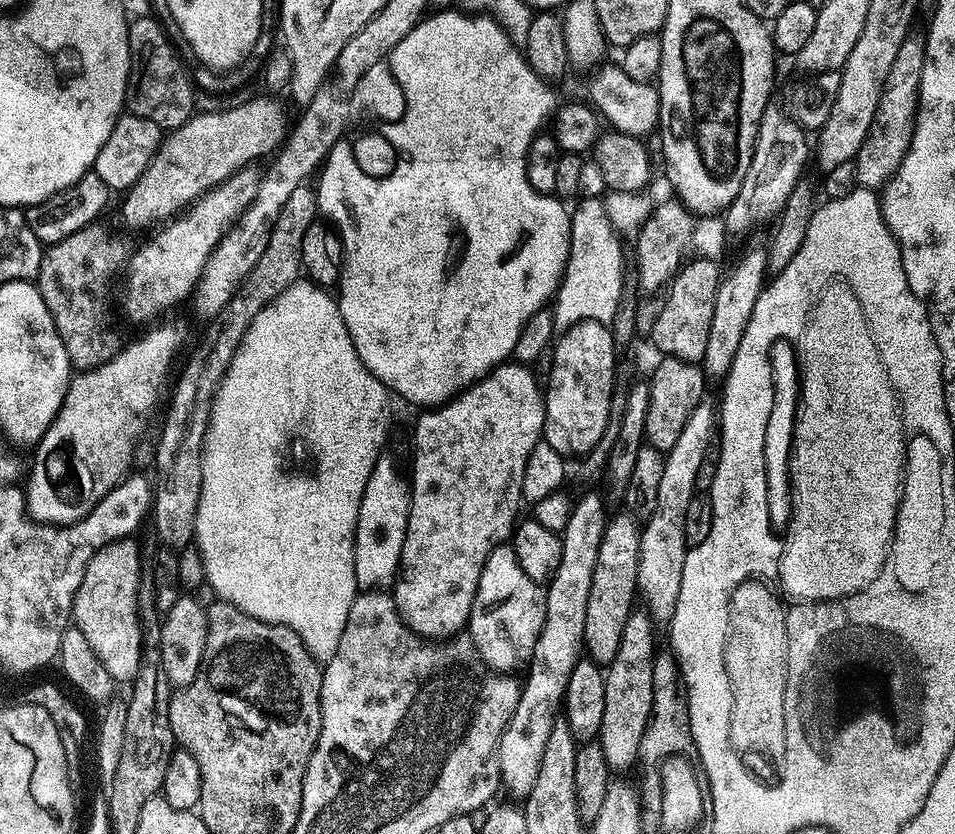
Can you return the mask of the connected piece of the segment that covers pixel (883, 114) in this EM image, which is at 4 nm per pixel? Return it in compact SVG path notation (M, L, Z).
M910 34L898 46L898 55L886 74L878 106L874 110L874 122L866 130L866 138L856 151L856 183L862 188L879 189L896 172L912 141L912 128L916 124L916 106L920 102L922 66L926 62L925 37Z

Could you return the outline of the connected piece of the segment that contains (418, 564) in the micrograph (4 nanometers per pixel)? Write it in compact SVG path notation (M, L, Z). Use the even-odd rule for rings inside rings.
M505 362L498 365L490 375L483 376L476 384L471 384L466 391L461 392L453 400L431 410L421 411L419 415L416 420L416 433L412 436L416 449L412 452L409 522L406 526L405 545L402 546L400 569L395 577L394 599L404 623L413 632L429 641L440 642L467 629L474 594L478 590L478 578L482 574L486 558L496 545L505 543L511 537L518 523L518 517L521 515L519 514L520 504L522 505L522 474L526 474L526 458L530 458L530 450L534 450L534 446L544 435L544 392L541 386L536 384L531 367Z

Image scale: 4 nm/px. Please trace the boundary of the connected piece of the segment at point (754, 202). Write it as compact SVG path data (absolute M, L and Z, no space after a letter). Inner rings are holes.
M770 106L764 112L742 190L738 190L734 202L722 216L729 237L748 236L767 220L768 223L775 221L782 206L786 206L786 198L790 198L794 186L801 183L804 163L810 160L810 140L804 137L805 129L789 113L788 116L779 112L776 106Z

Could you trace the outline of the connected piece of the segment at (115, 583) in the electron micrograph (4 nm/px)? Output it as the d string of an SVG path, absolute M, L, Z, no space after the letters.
M132 538L119 539L102 546L102 550L90 558L82 586L78 586L72 603L71 623L86 634L86 642L90 642L94 654L98 654L102 666L106 666L116 682L136 679L142 655L142 629L136 610L142 575L142 548L134 541Z

